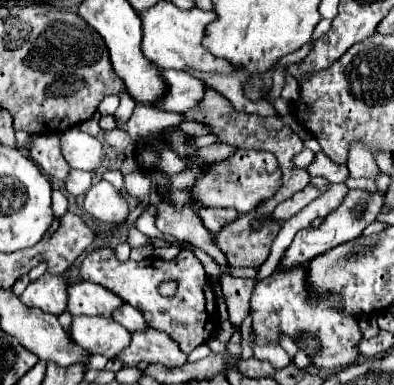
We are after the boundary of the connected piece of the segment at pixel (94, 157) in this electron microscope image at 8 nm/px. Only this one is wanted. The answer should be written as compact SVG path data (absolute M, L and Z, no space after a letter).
M78 126L60 134L60 148L70 168L82 171L96 170L104 160L104 146Z

